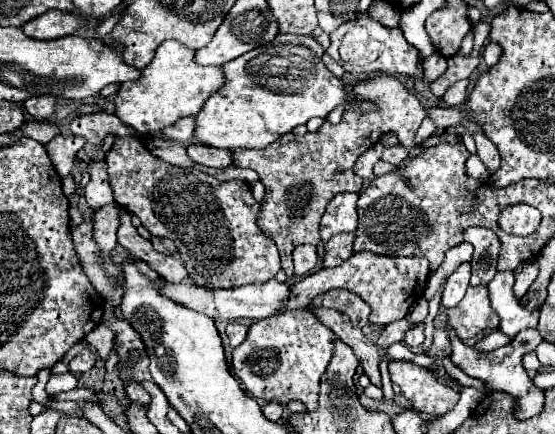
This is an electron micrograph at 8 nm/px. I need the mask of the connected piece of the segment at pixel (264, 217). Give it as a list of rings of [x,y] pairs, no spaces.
[[[381,75],[369,81],[359,81],[355,93],[361,99],[371,99],[377,103],[373,113],[361,113],[357,109],[347,109],[341,117],[341,123],[331,125],[323,123],[319,131],[305,135],[285,133],[279,141],[267,145],[265,149],[235,149],[233,159],[239,167],[249,167],[259,173],[261,183],[265,185],[265,201],[261,203],[259,227],[267,233],[281,255],[281,267],[291,277],[293,261],[291,251],[295,245],[311,243],[317,245],[319,239],[319,221],[329,205],[329,201],[343,191],[361,191],[363,179],[353,173],[357,157],[367,151],[373,141],[379,141],[385,131],[393,131],[399,137],[403,147],[415,147],[415,131],[425,119],[425,109],[415,95],[411,95],[405,85],[391,77]]]

